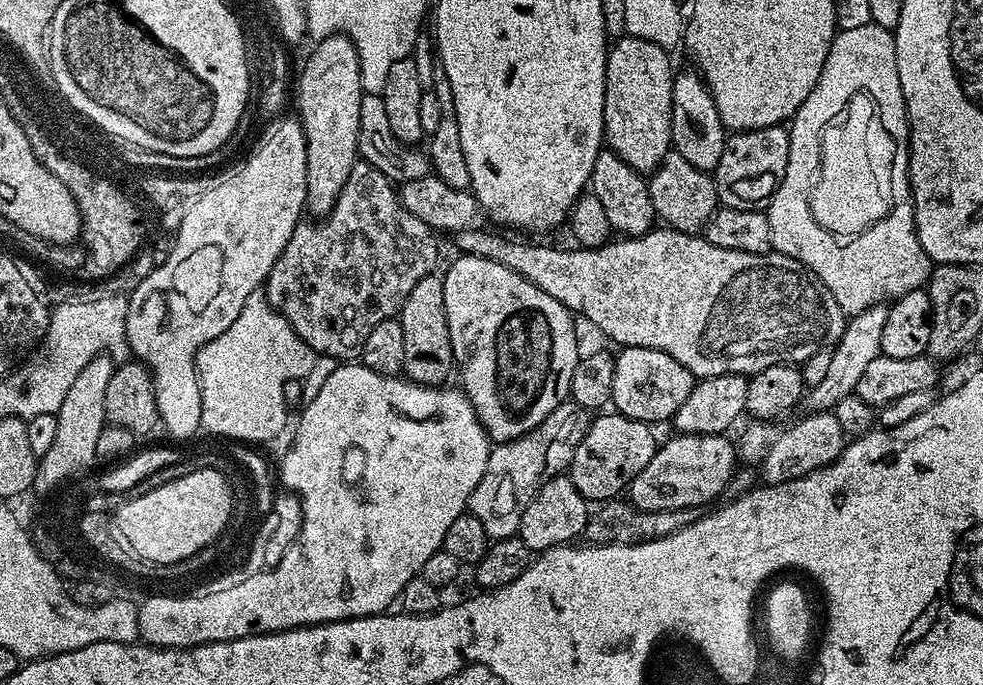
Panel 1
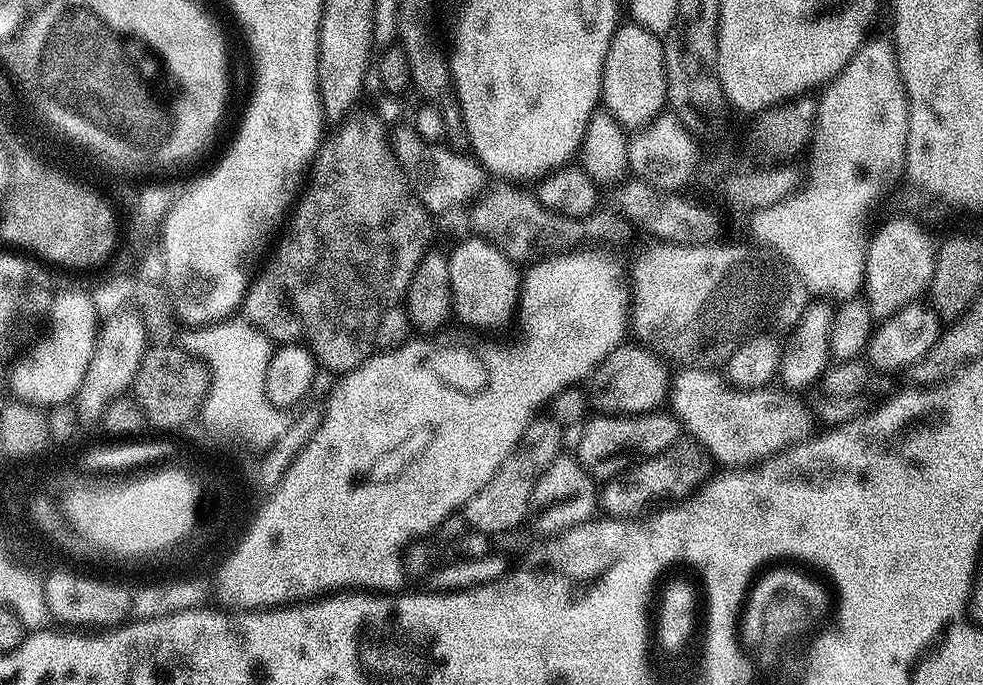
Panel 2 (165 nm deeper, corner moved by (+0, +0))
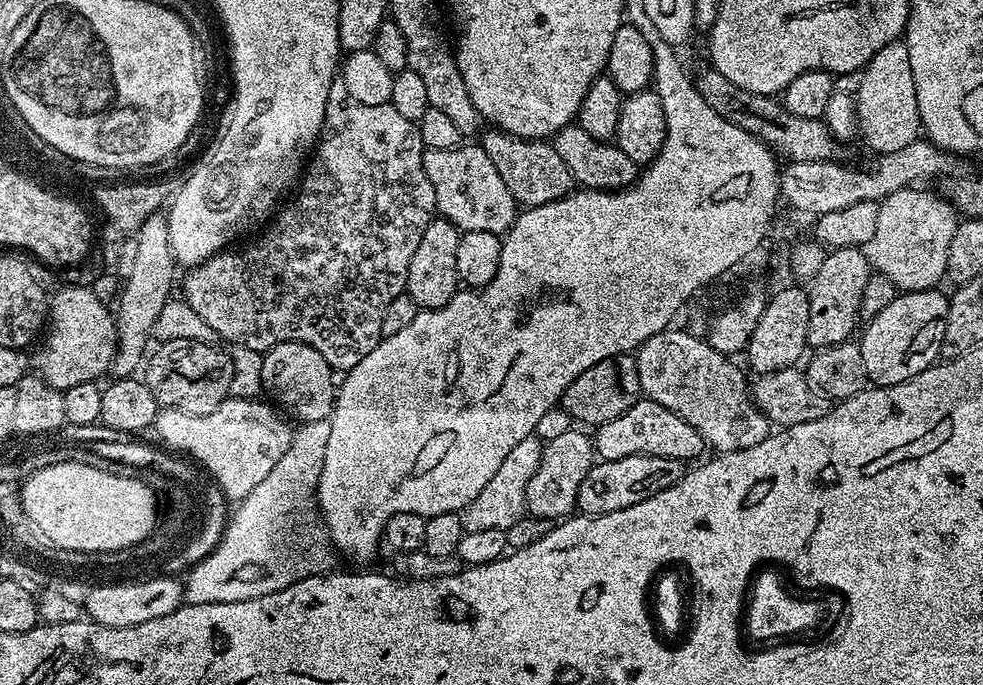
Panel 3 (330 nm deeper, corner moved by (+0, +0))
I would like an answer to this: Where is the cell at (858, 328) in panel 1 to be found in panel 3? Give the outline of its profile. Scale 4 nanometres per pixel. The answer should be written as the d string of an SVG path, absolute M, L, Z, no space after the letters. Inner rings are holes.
M916 186L898 189L883 199L878 210L878 231L866 245L869 265L879 275L890 278L900 292L924 292L927 288L936 288L939 280L945 279L948 271L946 254L950 254L950 238L954 238L958 223L958 213L948 201L935 191L919 192L918 189Z

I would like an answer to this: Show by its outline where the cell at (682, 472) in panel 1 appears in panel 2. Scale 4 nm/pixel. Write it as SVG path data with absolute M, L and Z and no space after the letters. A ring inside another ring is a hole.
M681 438L665 452L641 460L603 485L598 500L609 517L617 520L639 518L657 506L684 500L700 488L714 472L712 455L691 438Z

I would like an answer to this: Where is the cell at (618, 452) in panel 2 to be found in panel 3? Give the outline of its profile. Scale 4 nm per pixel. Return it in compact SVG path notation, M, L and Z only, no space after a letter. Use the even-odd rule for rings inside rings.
M647 398L637 400L634 406L630 406L630 410L626 410L626 414L618 414L618 418L599 425L594 432L594 447L600 460L657 456L681 462L696 462L706 452L702 434L698 434L690 422L678 418L678 414L666 410L666 406L658 406L658 402Z

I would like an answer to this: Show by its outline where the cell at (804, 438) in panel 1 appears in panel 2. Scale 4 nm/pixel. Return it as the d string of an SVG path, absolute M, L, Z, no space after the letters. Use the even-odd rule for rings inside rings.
M685 367L683 370L671 377L670 380L670 411L677 420L680 421L683 431L687 433L691 439L707 450L712 455L713 461L717 465L723 466L725 469L731 470L734 468L747 468L749 466L755 466L757 464L764 463L765 460L770 459L771 456L779 456L781 452L785 452L787 448L792 448L796 444L801 444L803 440L809 439L813 435L814 429L812 429L812 416L814 420L814 412L807 408L802 401L799 400L799 395L793 394L788 390L779 390L775 392L775 387L769 386L767 388L755 388L754 390L740 391L738 388L733 388L729 385L727 379L723 375L719 376L719 371L709 370L707 368L689 368Z

